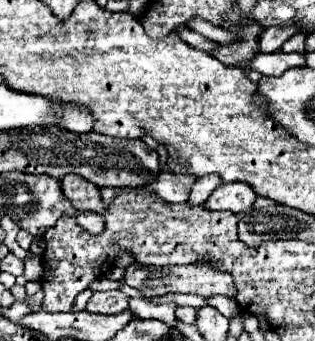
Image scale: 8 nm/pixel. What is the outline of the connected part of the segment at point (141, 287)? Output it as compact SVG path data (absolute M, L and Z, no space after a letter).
M207 262L187 264L187 266L165 266L165 268L145 268L139 263L134 263L126 268L125 283L149 298L165 296L165 294L179 294L179 292L191 292L191 294L199 294L205 298L217 296L217 294L227 296L227 298L235 298L235 292L237 292L231 274L215 270Z

